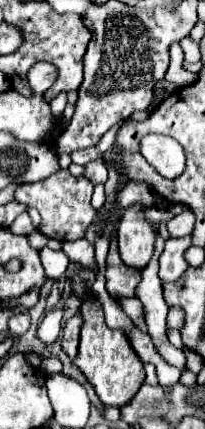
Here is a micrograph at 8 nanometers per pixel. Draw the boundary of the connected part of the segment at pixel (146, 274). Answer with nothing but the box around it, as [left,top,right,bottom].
[136,223,185,367]

